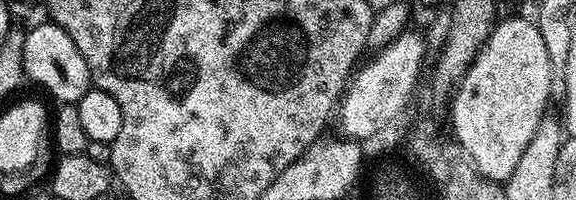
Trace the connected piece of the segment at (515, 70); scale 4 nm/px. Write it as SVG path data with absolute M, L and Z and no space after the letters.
M516 16L513 20L501 19L489 34L488 40L476 53L476 59L464 71L464 77L451 93L452 128L454 139L474 158L478 171L492 181L506 182L514 174L534 130L546 119L548 94L552 90L554 69L546 54L546 42L542 42L540 29L531 19Z

